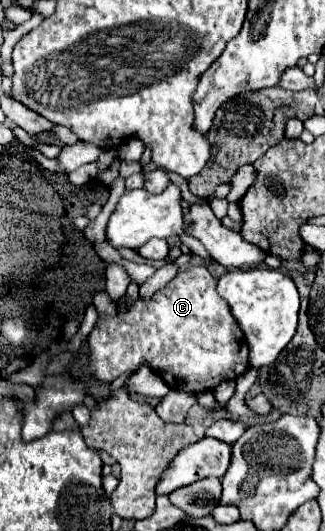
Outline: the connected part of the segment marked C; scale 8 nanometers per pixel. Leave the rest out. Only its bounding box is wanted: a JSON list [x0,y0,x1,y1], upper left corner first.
[87,266,249,394]

